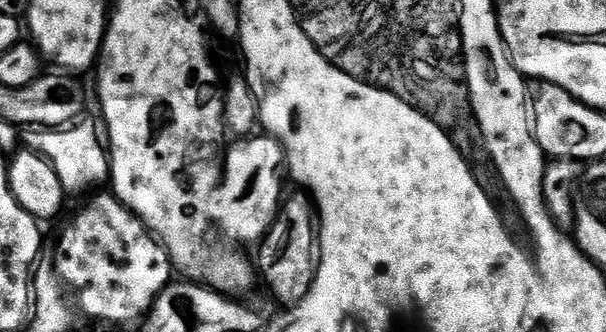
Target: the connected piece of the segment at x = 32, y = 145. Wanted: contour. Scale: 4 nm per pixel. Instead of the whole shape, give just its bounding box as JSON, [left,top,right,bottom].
[24,118,111,193]

